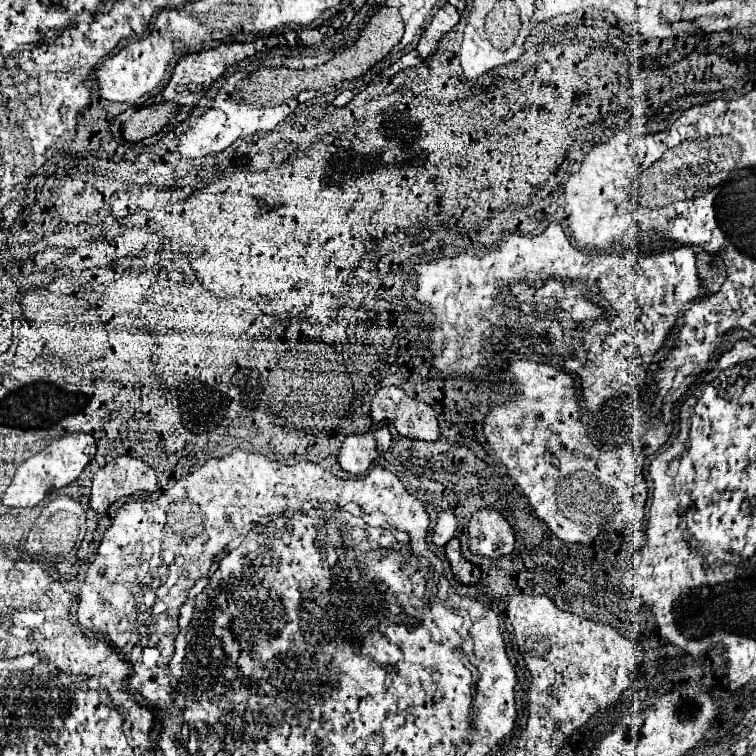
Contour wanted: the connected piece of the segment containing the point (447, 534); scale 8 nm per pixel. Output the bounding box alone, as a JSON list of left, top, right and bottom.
[433,509,457,547]

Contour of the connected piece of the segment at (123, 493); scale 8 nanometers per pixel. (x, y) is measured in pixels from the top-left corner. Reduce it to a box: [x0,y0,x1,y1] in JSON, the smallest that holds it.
[91,455,157,513]

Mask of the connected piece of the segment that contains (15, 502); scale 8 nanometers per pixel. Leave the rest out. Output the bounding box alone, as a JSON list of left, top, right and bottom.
[1,433,95,507]

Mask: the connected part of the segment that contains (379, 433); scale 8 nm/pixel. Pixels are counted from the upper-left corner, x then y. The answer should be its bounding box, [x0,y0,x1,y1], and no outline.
[337,427,391,475]

